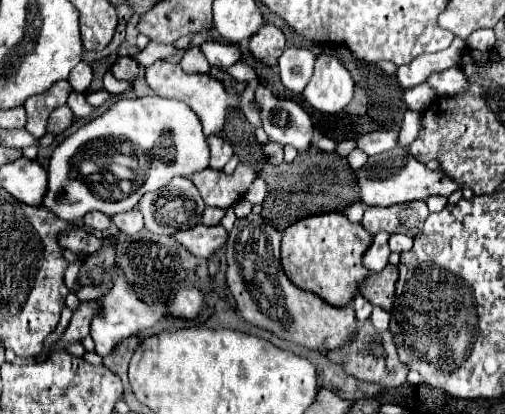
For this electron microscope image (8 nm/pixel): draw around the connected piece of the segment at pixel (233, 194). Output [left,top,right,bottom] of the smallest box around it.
[191,163,257,209]

